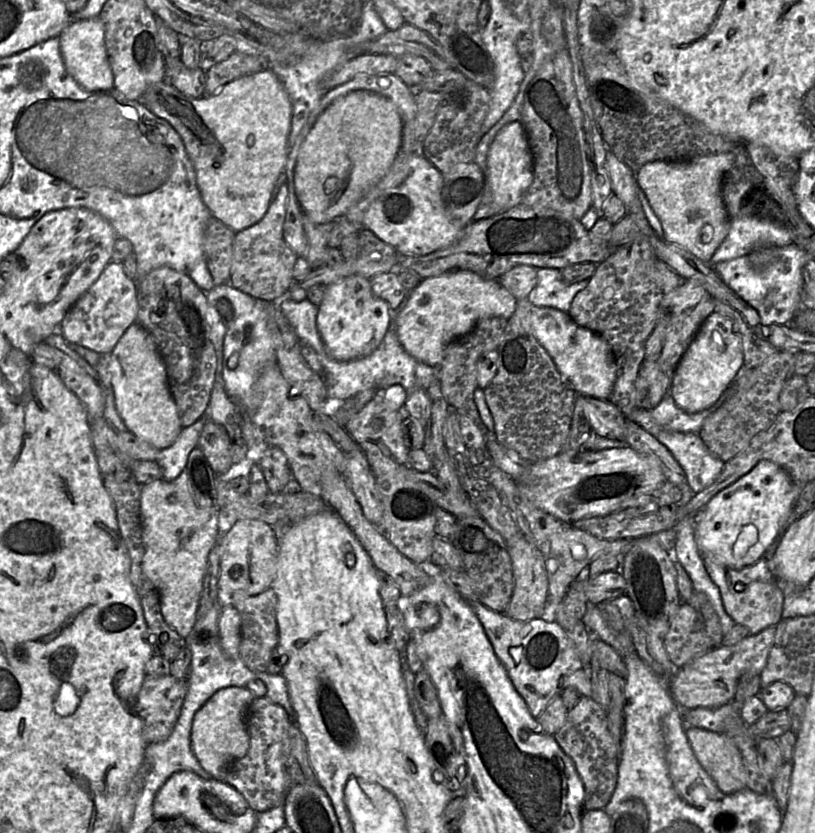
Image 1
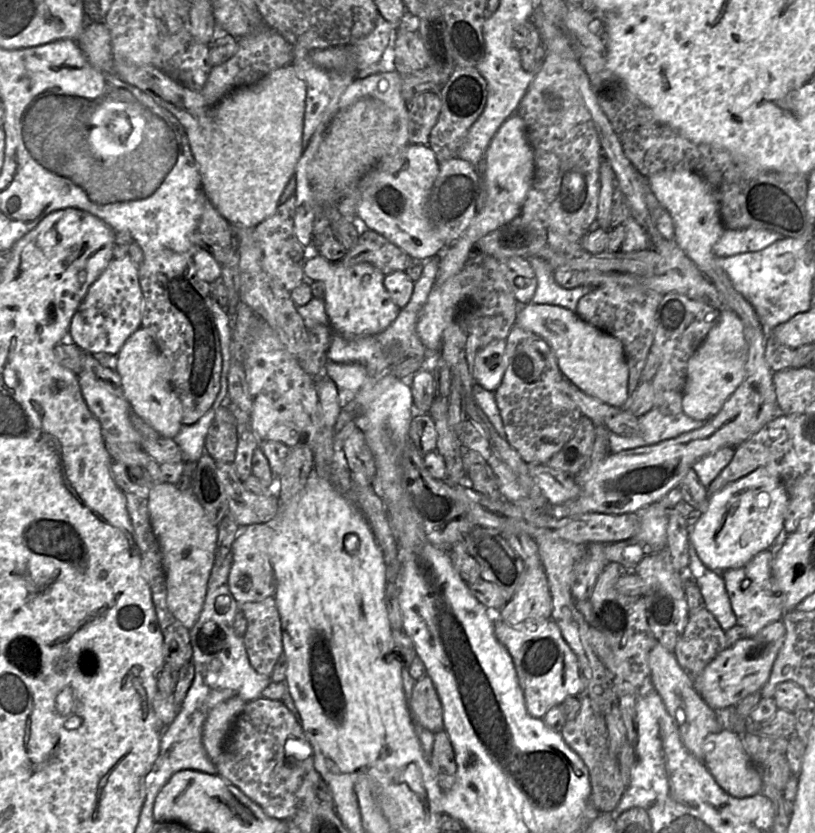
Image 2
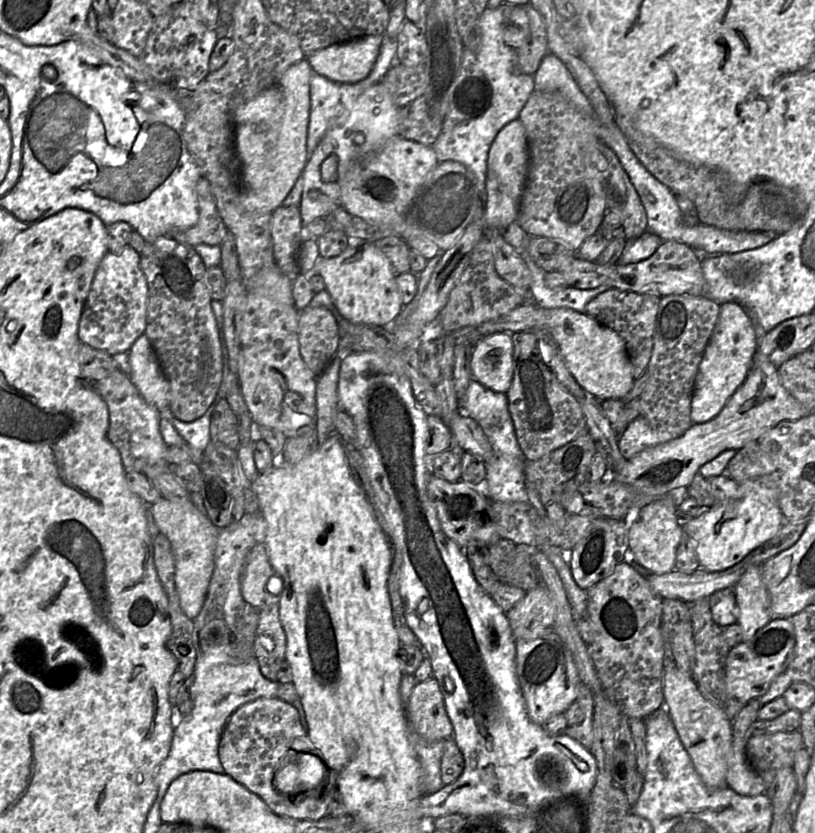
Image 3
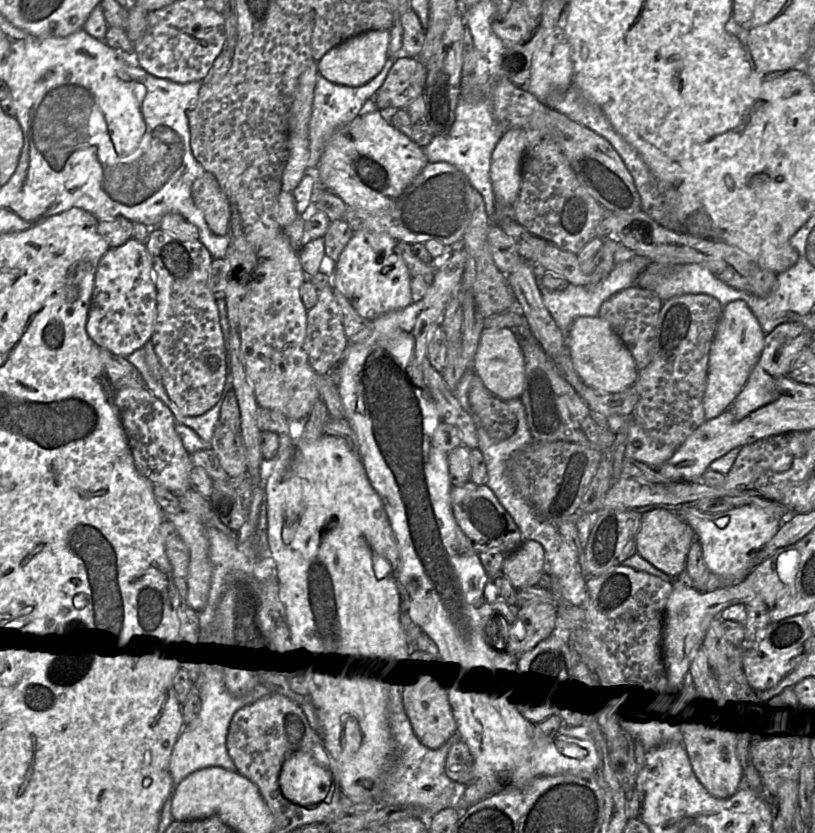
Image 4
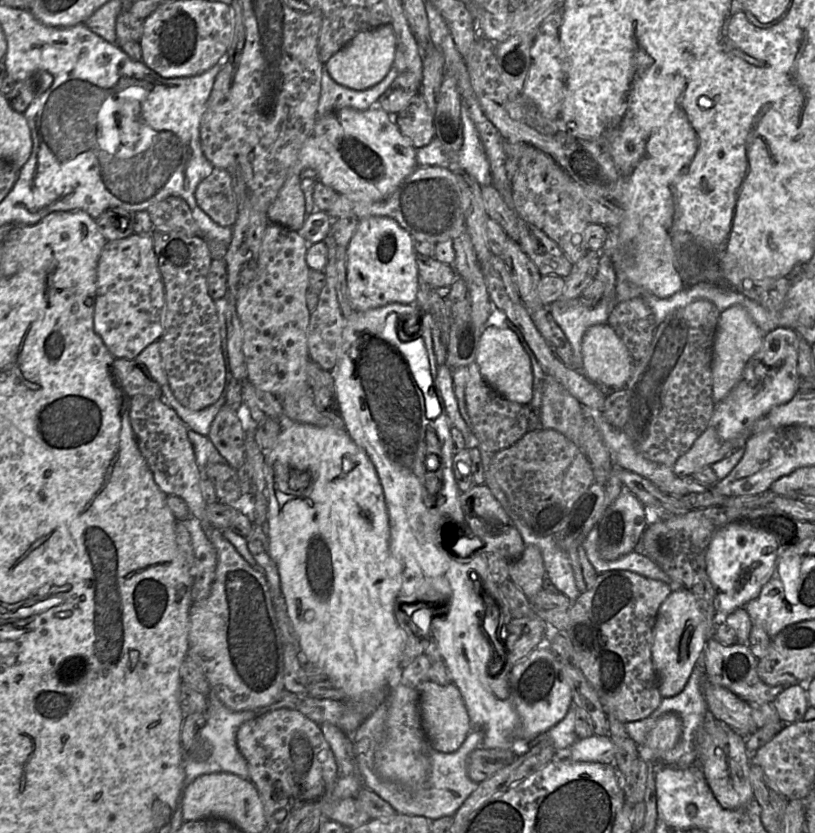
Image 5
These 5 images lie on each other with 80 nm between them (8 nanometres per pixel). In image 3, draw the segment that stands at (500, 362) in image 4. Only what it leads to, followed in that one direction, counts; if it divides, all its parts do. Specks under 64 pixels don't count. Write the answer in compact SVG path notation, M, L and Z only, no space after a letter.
M509 332L480 338L471 360L472 376L485 388L506 394L514 374L514 345Z

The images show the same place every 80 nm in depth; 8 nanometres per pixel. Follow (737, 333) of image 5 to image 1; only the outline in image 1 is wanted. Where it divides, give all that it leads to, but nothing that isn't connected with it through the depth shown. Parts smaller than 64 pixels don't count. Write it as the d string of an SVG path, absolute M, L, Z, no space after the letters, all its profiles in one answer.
M714 311L702 323L679 361L671 379L670 392L676 404L687 413L698 413L709 407L713 407L714 412L724 403L723 394L743 363L742 342L733 322Z

